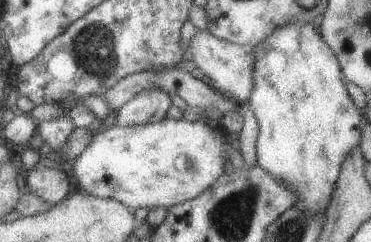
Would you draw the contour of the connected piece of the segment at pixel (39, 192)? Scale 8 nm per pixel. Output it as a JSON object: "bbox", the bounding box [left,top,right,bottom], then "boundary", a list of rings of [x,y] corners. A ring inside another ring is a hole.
{"bbox":[23,167,69,205],"boundary":[[[39,167],[23,174],[26,192],[35,194],[47,204],[55,205],[63,201],[69,192],[69,180],[61,170]]]}

